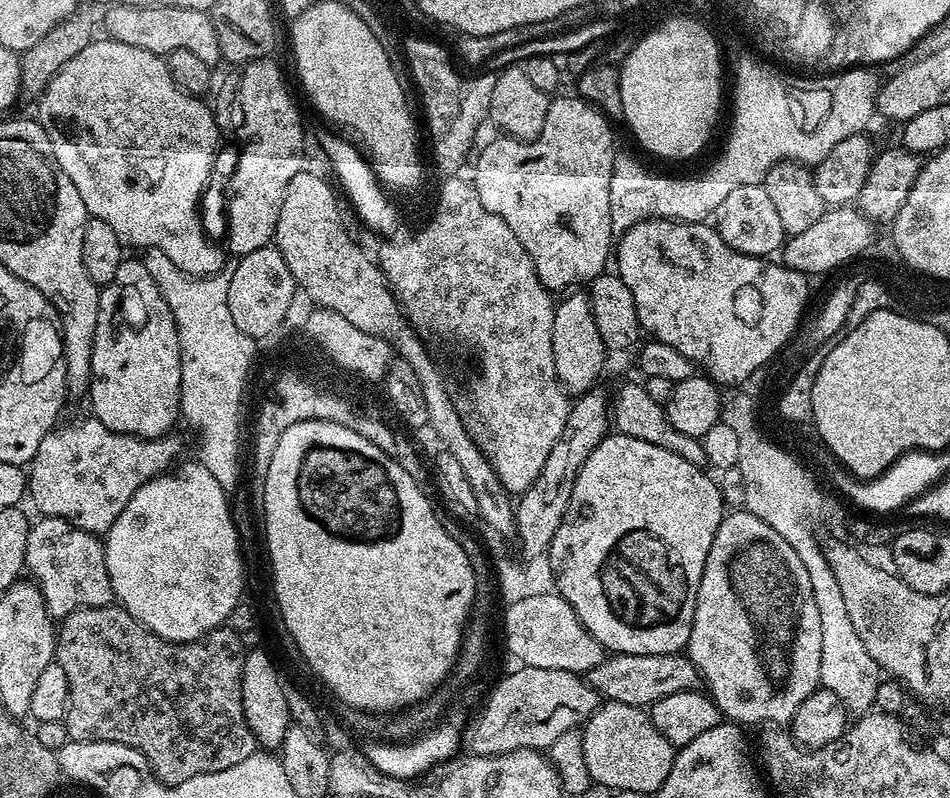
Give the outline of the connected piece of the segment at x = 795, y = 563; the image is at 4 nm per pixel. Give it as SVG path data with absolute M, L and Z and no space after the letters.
M739 511L725 515L714 534L710 554L706 554L686 655L703 683L708 683L707 695L718 706L721 717L740 726L784 726L796 708L821 687L822 621L806 566L802 566L802 558L794 554L790 542L753 512Z

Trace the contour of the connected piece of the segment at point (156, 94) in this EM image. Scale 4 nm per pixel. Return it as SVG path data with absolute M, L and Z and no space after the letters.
M111 38L103 39L93 39L92 44L86 46L86 50L82 50L82 54L74 54L74 58L70 58L70 62L62 66L60 73L51 80L38 97L38 103L40 103L38 123L44 127L50 146L54 146L54 158L58 158L58 166L66 170L66 178L74 182L74 190L82 194L82 202L86 206L89 217L109 224L114 234L118 234L121 244L125 246L133 244L134 247L140 248L139 250L149 248L162 250L162 254L166 254L166 258L170 258L170 262L174 262L174 266L178 266L178 270L182 270L188 276L203 278L217 275L223 271L226 254L222 248L220 250L212 244L208 245L199 218L200 208L196 205L204 192L204 187L208 184L208 179L212 176L212 163L216 160L216 143L220 140L220 132L216 129L216 116L203 104L205 101L201 97L192 96L176 85L165 57L155 56L150 50L144 50L133 44L118 42Z

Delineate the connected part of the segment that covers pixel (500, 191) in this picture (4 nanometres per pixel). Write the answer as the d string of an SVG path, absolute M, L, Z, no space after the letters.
M564 96L561 100L553 99L549 103L546 122L535 140L525 142L499 138L500 140L490 141L476 160L476 180L474 179L474 187L482 206L486 206L490 214L498 214L498 218L502 218L502 222L514 230L518 242L522 242L529 258L534 262L534 270L542 286L553 294L564 294L595 280L609 267L614 252L610 178L618 149L612 145L613 125L597 108L572 96Z

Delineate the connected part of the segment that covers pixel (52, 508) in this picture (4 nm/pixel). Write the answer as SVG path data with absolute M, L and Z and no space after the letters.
M95 418L80 420L77 424L57 426L42 438L42 446L38 446L38 454L34 454L32 463L27 465L27 495L32 496L40 516L57 516L69 520L76 528L86 532L107 534L110 526L126 510L126 502L134 498L134 494L147 480L152 480L173 467L176 455L180 452L180 440L176 434L161 436L159 440L143 440L141 436L127 436L121 432L102 426Z

